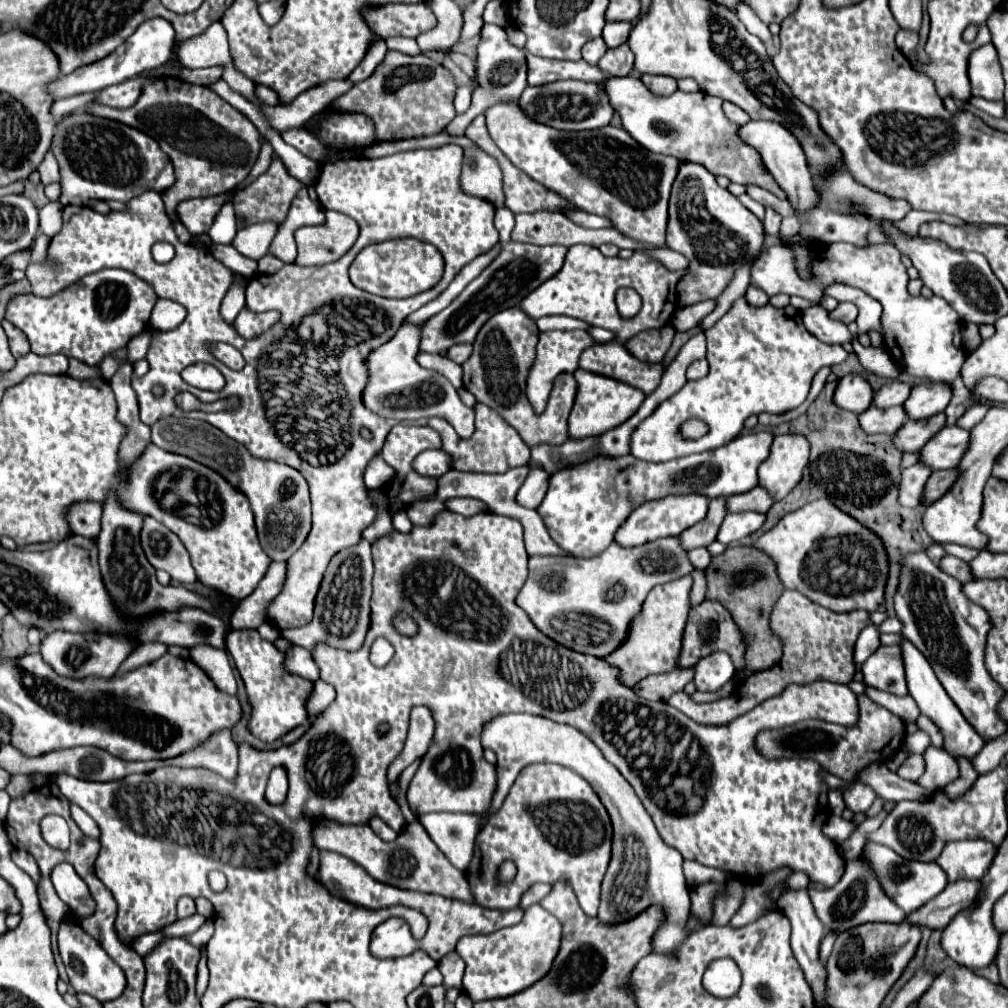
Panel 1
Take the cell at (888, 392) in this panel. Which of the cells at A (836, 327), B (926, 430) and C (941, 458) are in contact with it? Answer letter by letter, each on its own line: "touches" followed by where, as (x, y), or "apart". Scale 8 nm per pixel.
A: apart
B: apart
C: apart

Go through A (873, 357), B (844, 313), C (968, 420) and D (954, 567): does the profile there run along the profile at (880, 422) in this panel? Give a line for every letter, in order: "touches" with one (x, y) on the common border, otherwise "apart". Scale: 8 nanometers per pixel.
A: apart
B: apart
C: apart
D: apart

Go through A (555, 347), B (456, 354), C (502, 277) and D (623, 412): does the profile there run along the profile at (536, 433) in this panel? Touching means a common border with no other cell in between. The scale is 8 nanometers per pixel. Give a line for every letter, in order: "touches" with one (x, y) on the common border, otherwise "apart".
A: touches (552, 385)
B: touches (470, 355)
C: touches (490, 317)
D: touches (572, 407)

